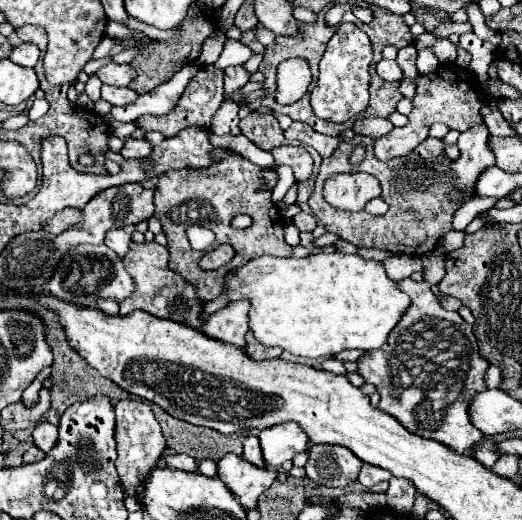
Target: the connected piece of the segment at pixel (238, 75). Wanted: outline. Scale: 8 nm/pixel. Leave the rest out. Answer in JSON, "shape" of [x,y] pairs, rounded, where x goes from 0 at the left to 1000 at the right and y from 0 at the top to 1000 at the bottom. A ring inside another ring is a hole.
{"shape":[[[444,125],[429,133],[429,175],[444,179],[460,167],[467,167],[479,156],[479,140],[467,125]]]}

